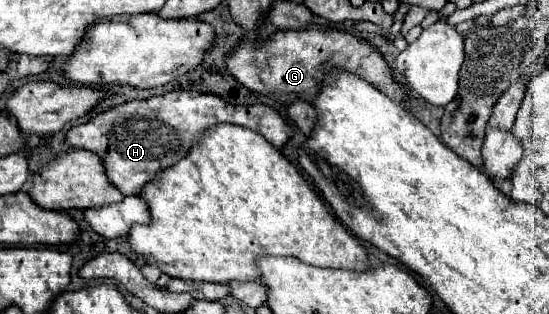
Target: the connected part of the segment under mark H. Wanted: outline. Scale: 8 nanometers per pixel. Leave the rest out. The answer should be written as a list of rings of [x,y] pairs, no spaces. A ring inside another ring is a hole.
[[[179,89],[149,97],[147,101],[129,101],[99,113],[95,119],[73,127],[67,133],[67,141],[75,149],[95,151],[101,157],[111,183],[123,195],[139,195],[161,171],[187,157],[191,147],[199,143],[201,135],[219,123],[249,127],[275,147],[283,147],[291,137],[289,123],[267,105],[231,105],[211,93]]]

